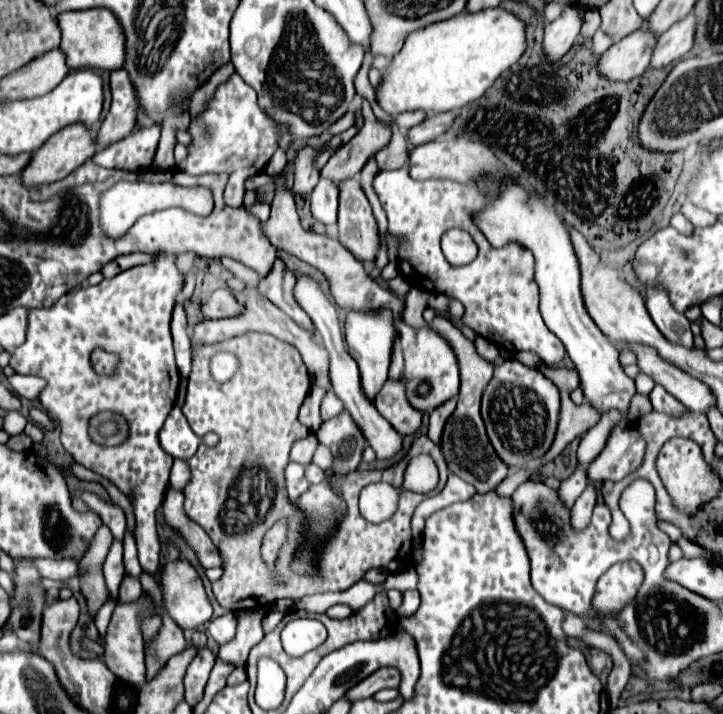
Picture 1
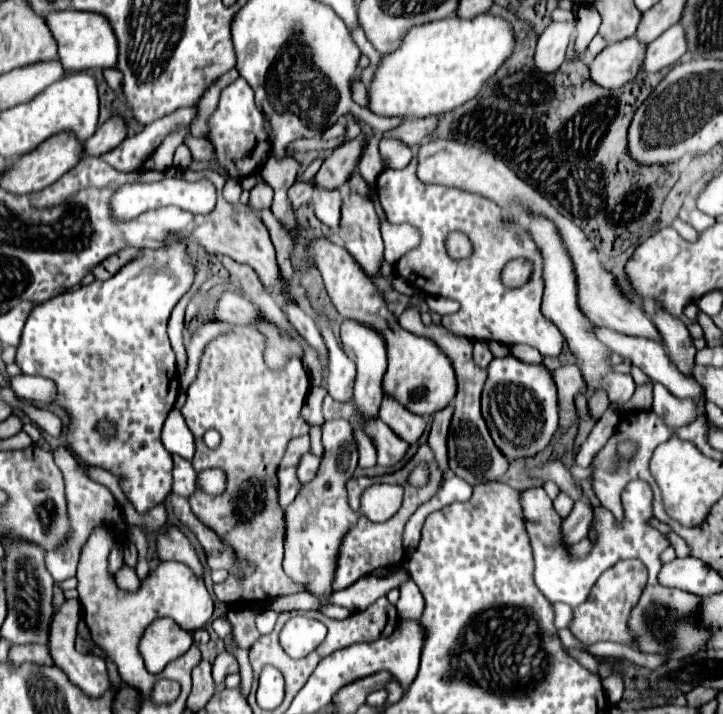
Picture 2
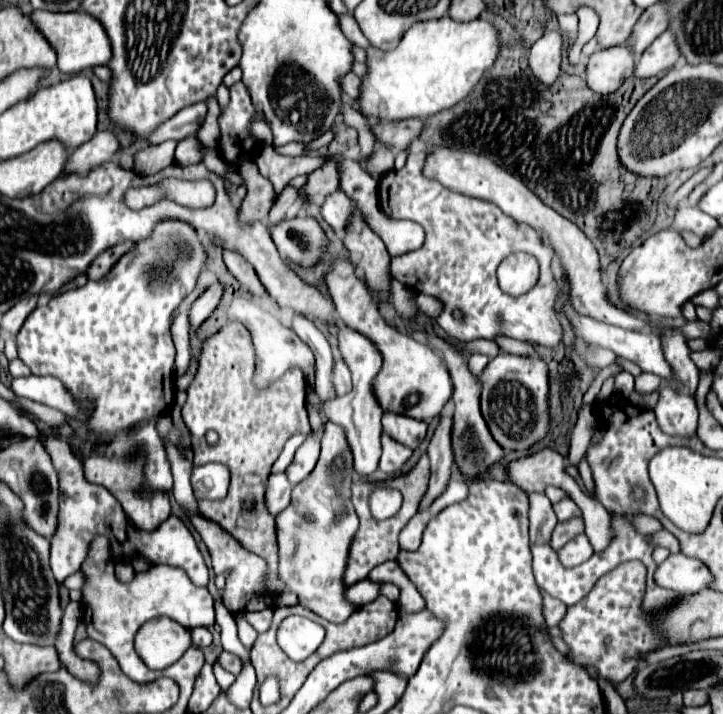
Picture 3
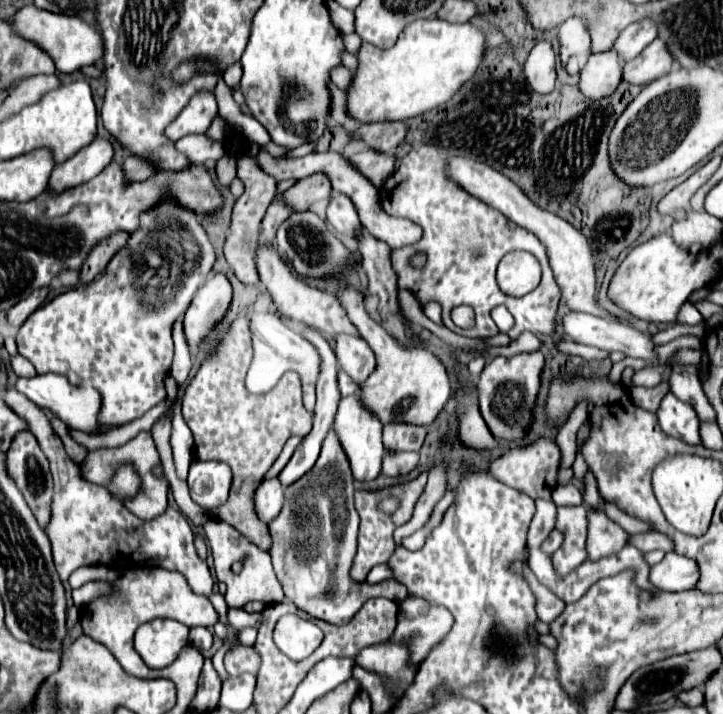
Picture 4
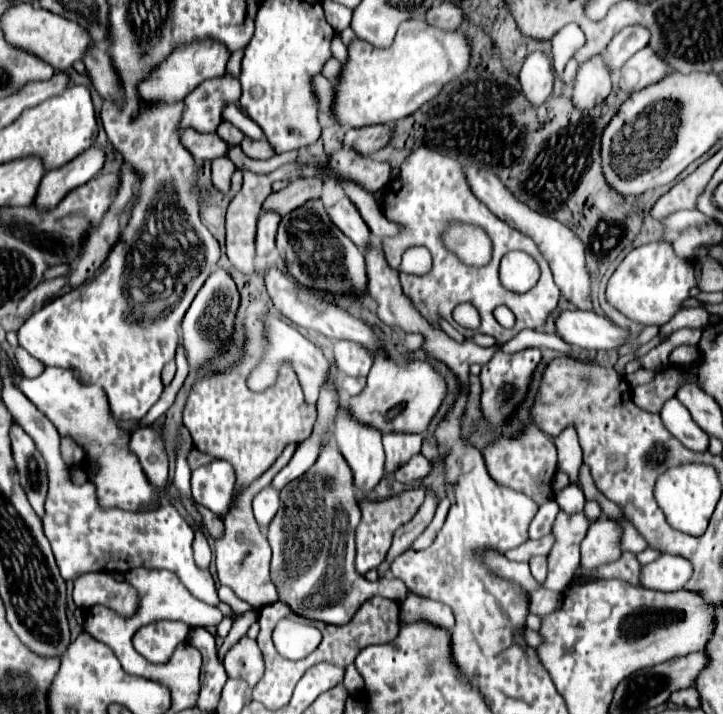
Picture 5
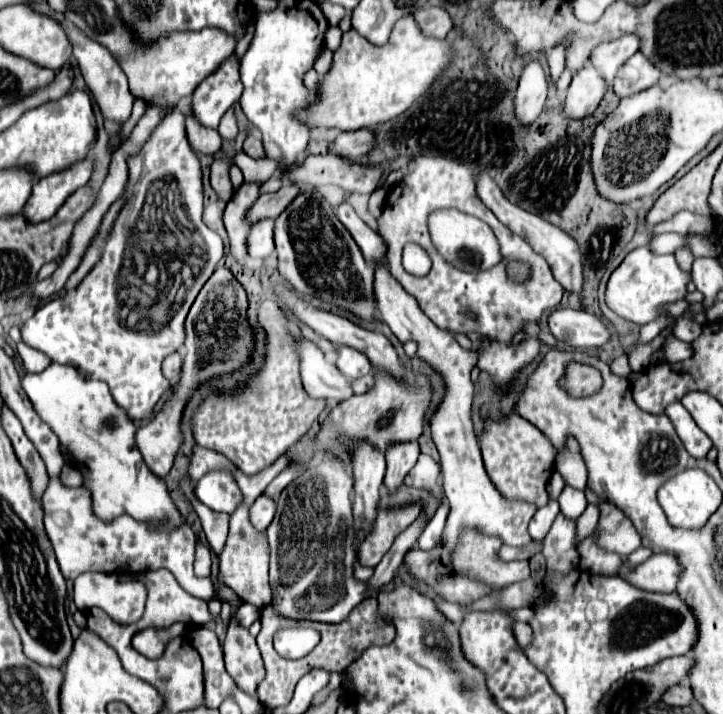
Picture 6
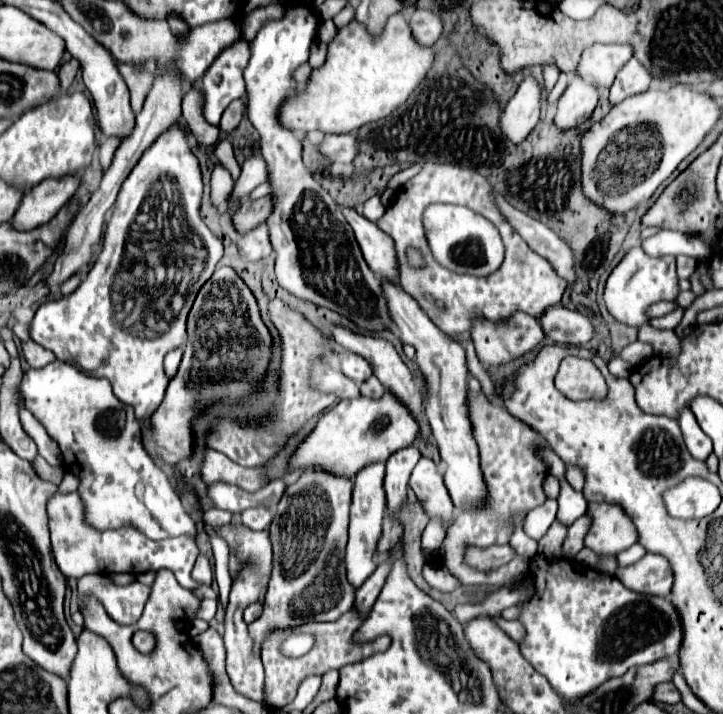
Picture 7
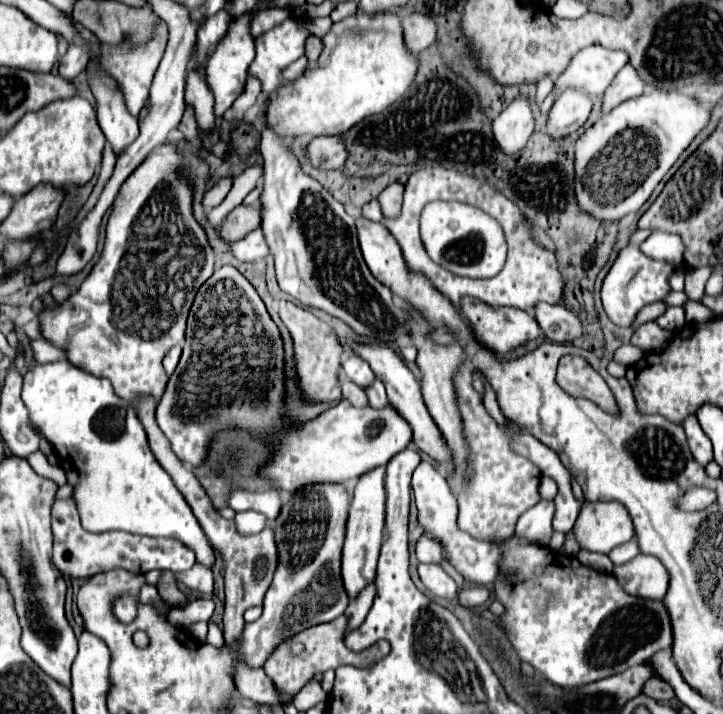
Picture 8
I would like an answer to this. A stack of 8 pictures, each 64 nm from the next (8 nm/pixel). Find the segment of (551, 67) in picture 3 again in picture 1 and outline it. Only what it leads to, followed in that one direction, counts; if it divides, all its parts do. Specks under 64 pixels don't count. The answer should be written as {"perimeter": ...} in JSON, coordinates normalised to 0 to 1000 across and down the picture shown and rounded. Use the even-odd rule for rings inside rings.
{"perimeter":[[[780,8],[780,20],[752,36],[752,67],[750,76],[755,84],[775,84],[797,59],[802,48],[805,25],[802,17],[791,8]]]}

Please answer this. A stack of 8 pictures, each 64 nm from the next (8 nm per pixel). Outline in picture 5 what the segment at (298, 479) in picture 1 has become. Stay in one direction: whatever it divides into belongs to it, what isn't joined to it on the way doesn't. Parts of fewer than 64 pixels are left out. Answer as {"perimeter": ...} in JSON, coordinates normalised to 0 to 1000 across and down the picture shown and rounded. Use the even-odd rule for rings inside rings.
{"perimeter":[[[371,681],[349,703],[349,709],[351,709],[351,725],[354,725],[354,731],[357,731],[357,737],[362,742],[371,739],[373,728],[379,725],[382,714],[385,714],[385,706],[387,706],[385,692],[387,692],[385,686],[379,686],[376,681]]]}

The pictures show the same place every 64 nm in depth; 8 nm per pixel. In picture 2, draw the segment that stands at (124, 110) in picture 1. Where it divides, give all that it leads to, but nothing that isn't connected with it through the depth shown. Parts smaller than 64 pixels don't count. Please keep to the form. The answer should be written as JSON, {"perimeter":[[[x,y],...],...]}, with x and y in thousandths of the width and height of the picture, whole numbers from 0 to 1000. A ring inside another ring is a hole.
{"perimeter":[[[160,95],[144,98],[144,112],[149,115],[149,120],[152,120],[158,129],[166,132],[166,126],[169,126],[169,104],[166,104]],[[166,165],[147,168],[127,193],[116,199],[116,218],[144,218],[174,193],[174,174]]]}

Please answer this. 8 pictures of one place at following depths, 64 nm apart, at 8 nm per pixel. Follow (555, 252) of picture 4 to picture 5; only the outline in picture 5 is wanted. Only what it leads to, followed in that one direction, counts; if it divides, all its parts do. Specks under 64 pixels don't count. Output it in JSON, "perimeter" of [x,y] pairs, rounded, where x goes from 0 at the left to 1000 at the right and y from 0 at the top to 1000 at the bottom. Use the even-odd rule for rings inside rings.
{"perimeter":[[[653,232],[653,235],[645,235],[645,246],[647,246],[647,258],[650,258],[656,275],[664,283],[669,283],[678,291],[678,297],[683,297],[705,319],[733,331],[739,336],[739,342],[744,342],[744,350],[750,353],[750,359],[761,370],[761,378],[766,384],[766,395],[775,403],[775,409],[797,431],[819,434],[819,423],[816,423],[816,384],[811,378],[811,347],[808,347],[805,336],[799,336],[799,331],[794,325],[788,325],[788,319],[780,317],[777,311],[772,311],[772,308],[766,308],[761,303],[752,303],[747,297],[739,297],[725,283],[716,283],[711,277],[711,272],[680,241],[675,241],[669,235]]]}

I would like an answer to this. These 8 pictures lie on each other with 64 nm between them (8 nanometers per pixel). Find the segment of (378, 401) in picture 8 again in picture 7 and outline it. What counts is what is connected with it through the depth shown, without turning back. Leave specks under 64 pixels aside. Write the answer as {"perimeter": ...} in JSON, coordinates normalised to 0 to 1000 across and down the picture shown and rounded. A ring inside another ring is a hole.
{"perimeter":[[[515,527],[512,532],[506,532],[501,541],[498,541],[498,549],[501,549],[501,555],[512,555],[512,557],[523,557],[523,555],[528,555],[528,549],[531,549],[531,541]]]}

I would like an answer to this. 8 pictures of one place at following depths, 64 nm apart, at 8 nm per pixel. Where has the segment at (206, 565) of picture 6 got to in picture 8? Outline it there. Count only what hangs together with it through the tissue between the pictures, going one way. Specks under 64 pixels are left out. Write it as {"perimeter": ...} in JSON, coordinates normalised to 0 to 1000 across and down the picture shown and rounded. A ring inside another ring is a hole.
{"perimeter":[[[271,790],[268,796],[257,798],[252,807],[243,804],[243,812],[263,826],[274,826],[279,832],[293,832],[296,829],[296,815],[293,815],[293,801],[285,793]]]}

